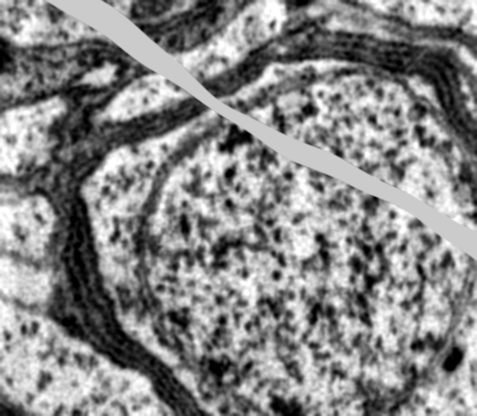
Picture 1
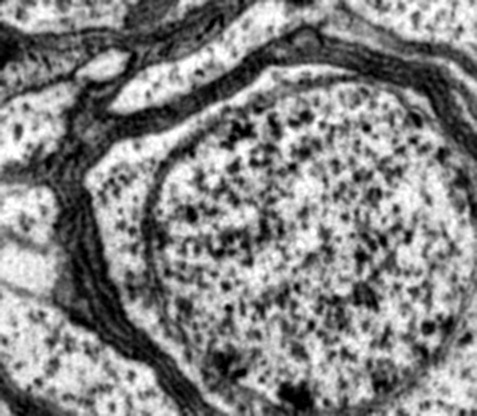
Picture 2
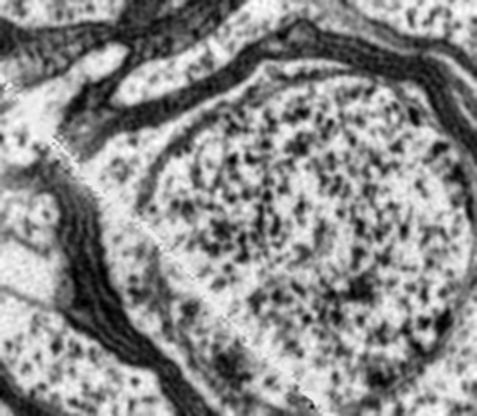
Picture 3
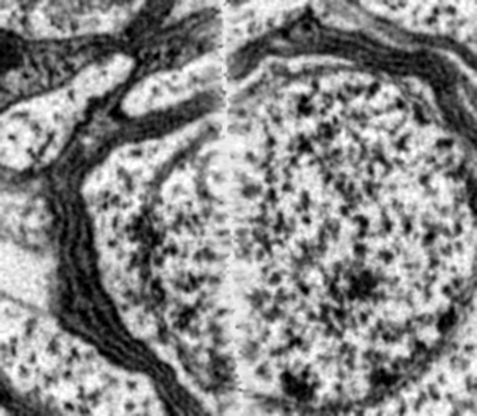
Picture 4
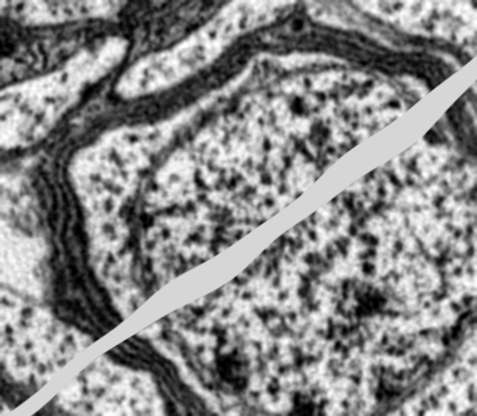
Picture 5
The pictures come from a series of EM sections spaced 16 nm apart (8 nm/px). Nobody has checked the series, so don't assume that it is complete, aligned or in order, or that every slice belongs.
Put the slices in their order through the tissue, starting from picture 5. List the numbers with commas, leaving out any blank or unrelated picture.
5, 4, 3, 2, 1

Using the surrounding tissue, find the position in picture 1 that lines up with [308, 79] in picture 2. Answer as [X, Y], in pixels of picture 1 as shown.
[311, 73]

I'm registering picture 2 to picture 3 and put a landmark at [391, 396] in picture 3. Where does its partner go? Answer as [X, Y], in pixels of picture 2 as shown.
[395, 401]

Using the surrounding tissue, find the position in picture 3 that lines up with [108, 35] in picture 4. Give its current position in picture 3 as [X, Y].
[104, 22]

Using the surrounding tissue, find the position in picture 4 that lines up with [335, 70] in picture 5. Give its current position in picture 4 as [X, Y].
[342, 70]

